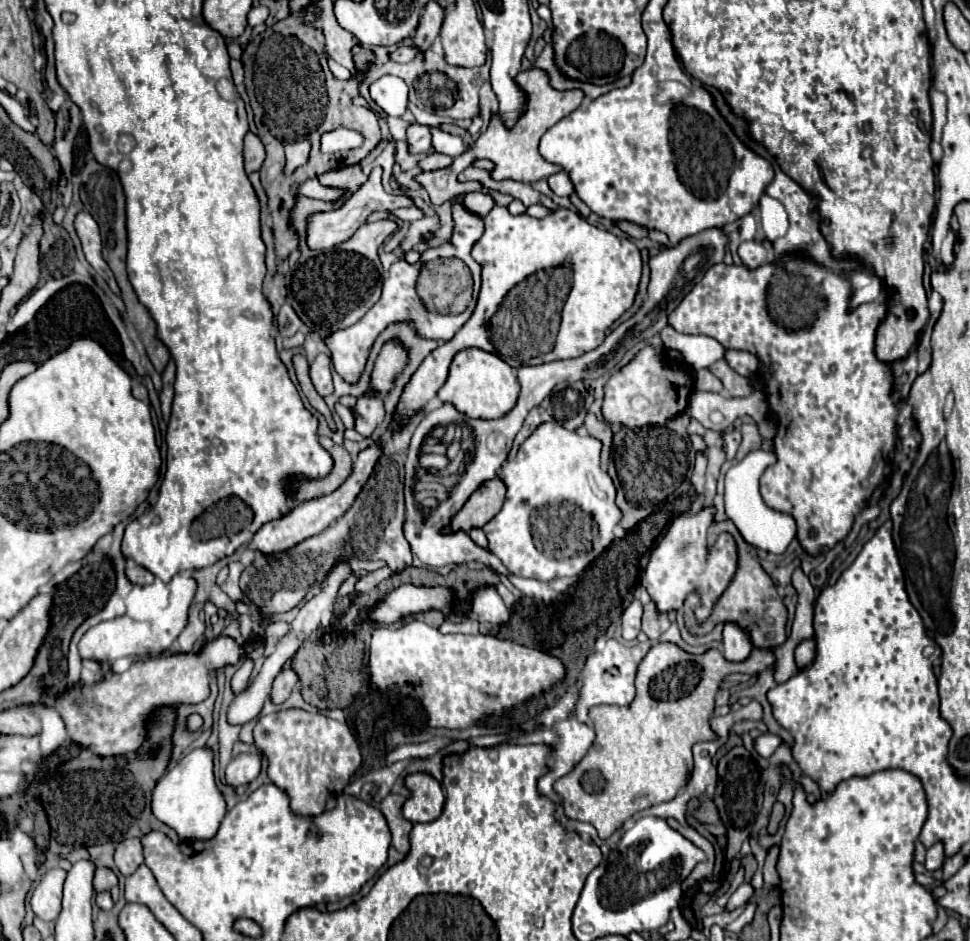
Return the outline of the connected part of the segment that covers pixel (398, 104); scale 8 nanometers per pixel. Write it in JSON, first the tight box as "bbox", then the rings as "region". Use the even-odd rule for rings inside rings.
{"bbox":[370,77,408,115],"region":[[[380,77],[376,83],[370,85],[370,95],[386,113],[402,115],[406,111],[408,85],[400,77]]]}

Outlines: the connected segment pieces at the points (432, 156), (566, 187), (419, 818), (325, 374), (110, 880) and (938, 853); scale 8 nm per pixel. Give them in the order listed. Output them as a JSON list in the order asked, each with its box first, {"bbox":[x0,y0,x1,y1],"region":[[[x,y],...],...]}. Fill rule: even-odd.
[{"bbox":[418,151,452,171],"region":[[[432,151],[432,153],[424,155],[424,159],[418,163],[418,167],[420,167],[422,171],[436,171],[436,169],[448,167],[450,163],[452,163],[452,159],[450,159],[448,155],[442,155],[442,153]]]},{"bbox":[550,171,574,197],"region":[[[564,171],[550,175],[550,189],[560,197],[568,197],[570,193],[574,193],[574,185]]]},{"bbox":[402,773,444,823],"region":[[[410,773],[404,777],[404,787],[410,791],[402,807],[402,815],[412,823],[426,823],[440,817],[444,809],[442,785],[430,773]]]},{"bbox":[310,355,334,397],"region":[[[318,355],[312,363],[310,363],[310,379],[316,387],[316,391],[326,397],[334,391],[332,387],[332,377],[330,377],[330,357],[328,355]]]},{"bbox":[94,867,118,893],"region":[[[98,867],[96,869],[96,875],[94,875],[94,891],[96,893],[110,891],[116,883],[118,883],[118,879],[110,869],[106,869],[106,867]]]},{"bbox":[926,843,944,871],"region":[[[934,843],[928,853],[926,853],[926,869],[928,871],[934,871],[934,869],[940,869],[942,863],[944,863],[944,843]]]}]

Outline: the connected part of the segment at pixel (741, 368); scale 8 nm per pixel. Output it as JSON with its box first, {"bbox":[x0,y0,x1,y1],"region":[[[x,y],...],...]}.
{"bbox":[724,349,758,377],"region":[[[728,349],[724,353],[724,359],[736,373],[740,373],[744,377],[752,377],[752,373],[756,373],[756,369],[758,369],[758,359],[746,351]]]}

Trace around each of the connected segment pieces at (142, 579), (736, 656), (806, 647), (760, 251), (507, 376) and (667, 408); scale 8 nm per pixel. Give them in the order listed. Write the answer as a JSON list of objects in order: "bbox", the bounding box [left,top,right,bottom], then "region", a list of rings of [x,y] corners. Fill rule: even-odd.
[{"bbox":[126,559,154,585],"region":[[[128,559],[128,563],[126,563],[126,575],[132,583],[138,583],[138,585],[146,585],[146,583],[154,581],[154,575],[148,569],[136,565],[132,559]]]},{"bbox":[722,623,754,661],"region":[[[726,623],[724,625],[722,643],[724,643],[724,657],[728,661],[744,661],[750,655],[750,651],[754,649],[752,643],[750,643],[748,633],[742,631],[734,623]]]},{"bbox":[794,639,816,669],"region":[[[806,639],[806,641],[802,641],[802,643],[796,647],[794,657],[796,657],[796,665],[798,665],[798,669],[808,667],[808,665],[812,663],[812,659],[816,657],[816,643],[814,643],[814,639]]]},{"bbox":[738,241,766,269],"region":[[[744,241],[744,243],[740,245],[738,253],[740,253],[740,259],[744,261],[744,265],[748,265],[748,267],[752,267],[752,269],[766,261],[766,249],[764,249],[764,245],[758,243],[758,241]]]},{"bbox":[438,347,520,419],"region":[[[476,347],[464,349],[456,353],[452,365],[450,365],[450,375],[442,389],[438,391],[440,401],[452,403],[458,411],[466,413],[468,417],[480,417],[480,419],[496,419],[506,415],[520,393],[520,385],[516,379],[516,369],[512,369],[500,355],[488,353]]]},{"bbox":[602,347,692,427],"region":[[[644,347],[622,371],[614,373],[604,387],[602,413],[606,421],[622,423],[624,427],[644,427],[644,425],[664,425],[672,417],[684,411],[686,401],[692,391],[690,373],[684,367],[672,367],[666,363],[662,351]],[[676,381],[684,381],[684,399],[678,399]]]}]

